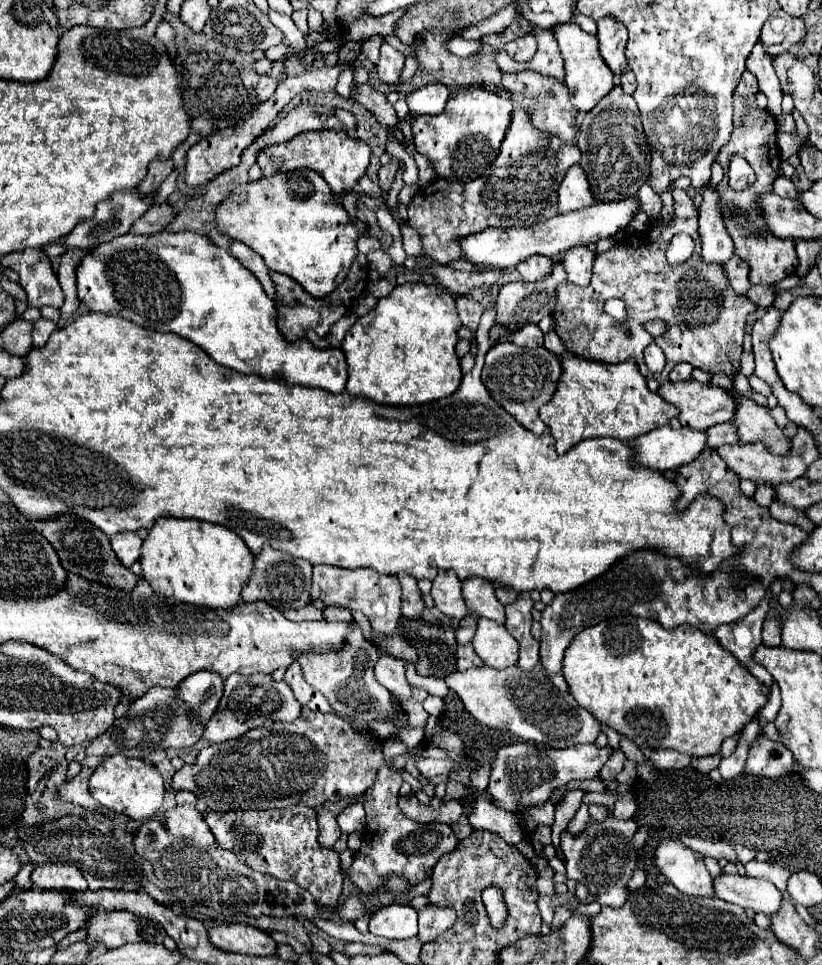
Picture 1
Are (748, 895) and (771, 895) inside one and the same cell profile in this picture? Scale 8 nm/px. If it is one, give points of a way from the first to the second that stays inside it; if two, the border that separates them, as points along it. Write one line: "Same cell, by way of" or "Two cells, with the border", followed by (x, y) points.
Same cell, by way of (759, 895)

